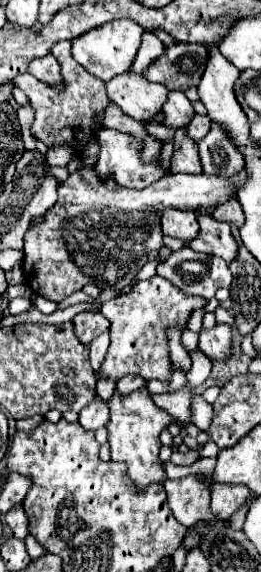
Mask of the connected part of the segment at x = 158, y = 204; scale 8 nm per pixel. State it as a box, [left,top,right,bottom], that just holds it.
[25,167,245,303]

